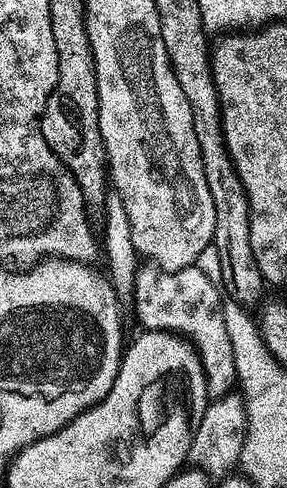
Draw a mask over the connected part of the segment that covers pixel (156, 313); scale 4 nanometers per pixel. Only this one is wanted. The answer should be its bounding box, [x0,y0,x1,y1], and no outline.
[132,263,236,399]

